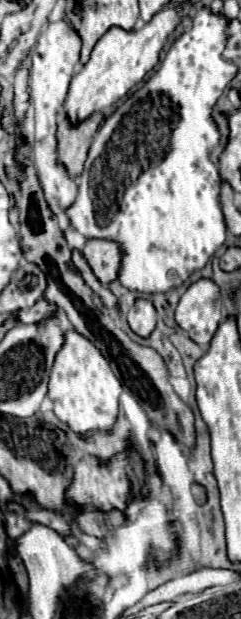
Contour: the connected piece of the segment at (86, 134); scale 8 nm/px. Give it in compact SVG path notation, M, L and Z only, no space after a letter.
M93 113L87 121L81 121L79 125L71 125L71 121L67 121L67 117L59 115L57 151L59 151L59 161L67 167L69 175L73 175L73 177L81 175L91 139L93 139L95 131L99 129L101 121L103 121L103 113Z

